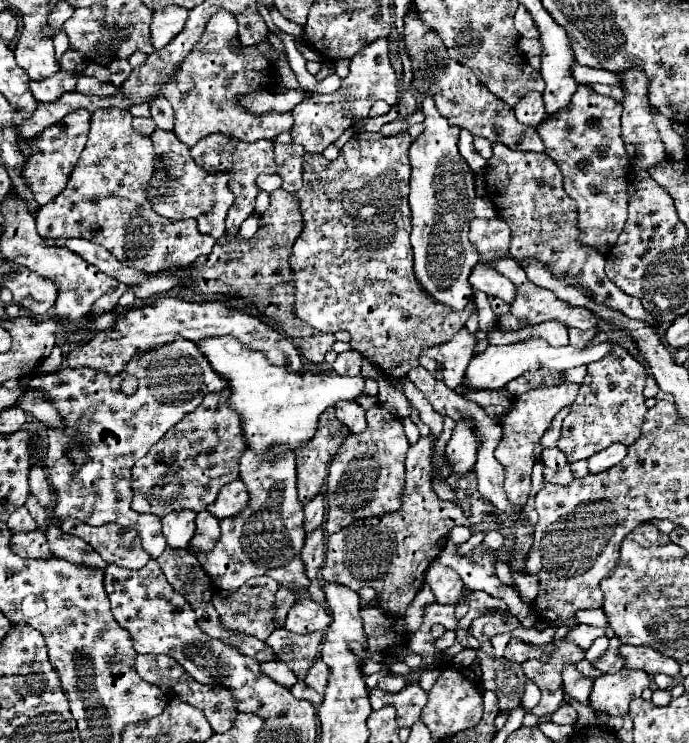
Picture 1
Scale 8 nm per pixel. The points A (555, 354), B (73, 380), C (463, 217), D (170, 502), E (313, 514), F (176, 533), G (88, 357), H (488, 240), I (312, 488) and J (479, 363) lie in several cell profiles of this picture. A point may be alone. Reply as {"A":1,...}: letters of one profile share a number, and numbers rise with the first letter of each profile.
{"A":1,"B":2,"C":3,"D":4,"E":5,"F":6,"G":7,"H":8,"I":9,"J":1}

